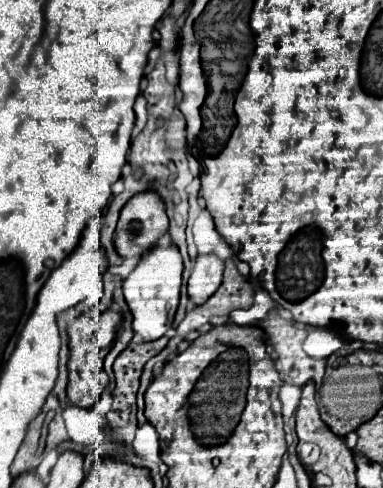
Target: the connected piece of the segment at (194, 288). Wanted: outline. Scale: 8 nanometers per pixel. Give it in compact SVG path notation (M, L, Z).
M198 256L194 260L194 270L188 280L188 298L194 306L202 306L206 298L210 298L218 286L222 284L224 262L216 256Z

